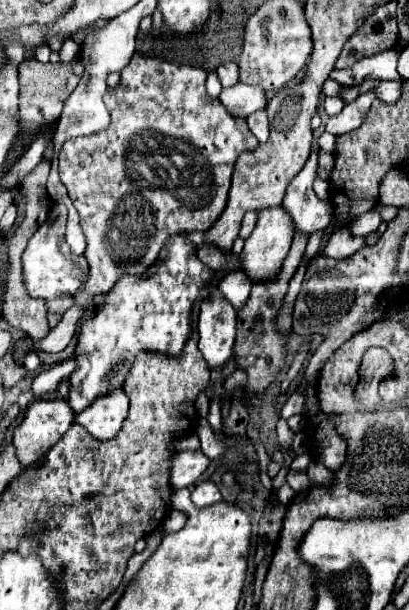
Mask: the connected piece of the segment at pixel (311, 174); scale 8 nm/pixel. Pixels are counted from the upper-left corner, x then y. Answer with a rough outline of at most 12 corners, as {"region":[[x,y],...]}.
{"region":[[318,151],[290,181],[282,207],[295,231],[325,230],[329,201],[313,189]]}

